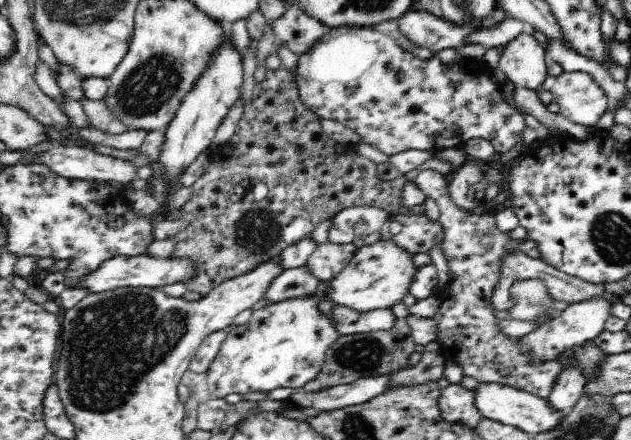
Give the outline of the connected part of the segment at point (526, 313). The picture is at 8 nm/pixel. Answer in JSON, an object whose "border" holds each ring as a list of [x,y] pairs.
{"border":[[[542,278],[517,280],[509,287],[509,295],[513,299],[512,314],[502,316],[508,320],[535,322],[541,328],[561,314],[561,310],[553,308],[556,298],[550,296],[547,285]]]}

